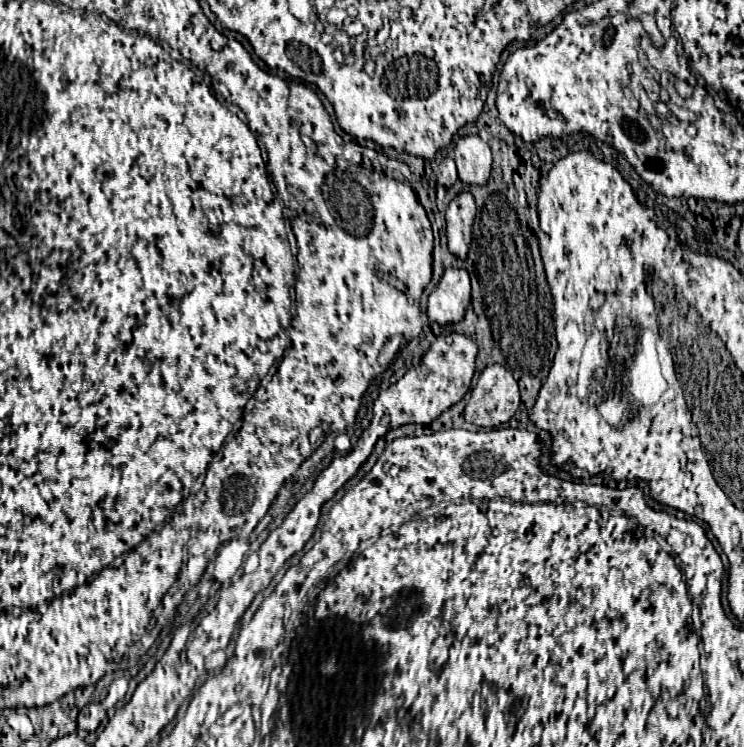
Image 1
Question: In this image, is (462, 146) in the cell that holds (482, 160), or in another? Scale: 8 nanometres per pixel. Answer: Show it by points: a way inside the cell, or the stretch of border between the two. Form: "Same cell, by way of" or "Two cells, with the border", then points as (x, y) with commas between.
Same cell, by way of (471, 157)

